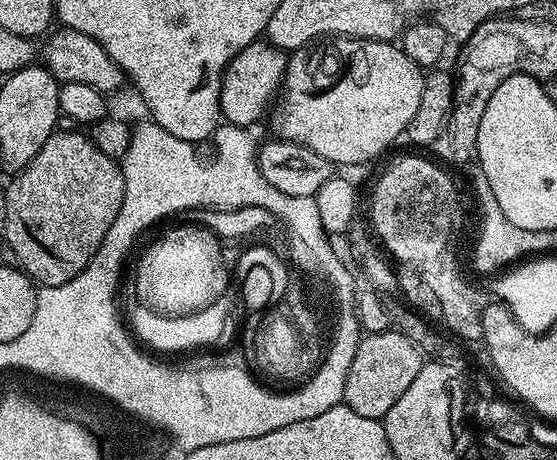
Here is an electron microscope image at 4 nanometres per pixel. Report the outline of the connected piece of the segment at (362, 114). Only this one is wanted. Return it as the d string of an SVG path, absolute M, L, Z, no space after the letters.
M332 37L312 43L305 49L296 49L287 58L287 73L283 76L281 96L274 102L273 112L270 114L271 129L275 132L272 134L280 141L292 141L301 147L309 147L309 151L329 159L335 167L359 165L362 161L371 161L374 157L381 156L398 137L402 138L406 134L409 119L413 119L413 114L421 103L424 76L424 70L420 65L413 63L413 59L409 59L409 55L405 55L398 44L390 41L364 41L362 37Z

